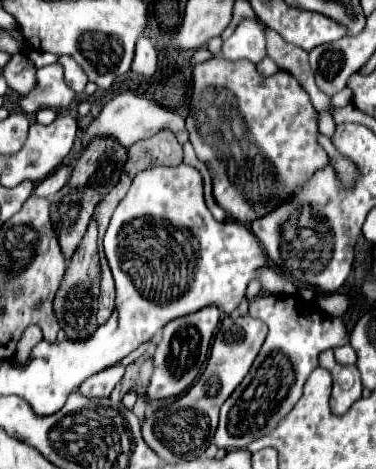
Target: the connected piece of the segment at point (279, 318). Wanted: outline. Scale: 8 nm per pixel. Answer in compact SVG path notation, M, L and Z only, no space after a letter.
M257 296L249 302L249 314L263 320L269 326L269 334L249 374L221 406L219 428L213 438L219 448L247 448L253 440L273 432L301 398L301 388L307 376L319 366L319 352L349 342L341 318L325 314L317 304L305 302L299 296Z

